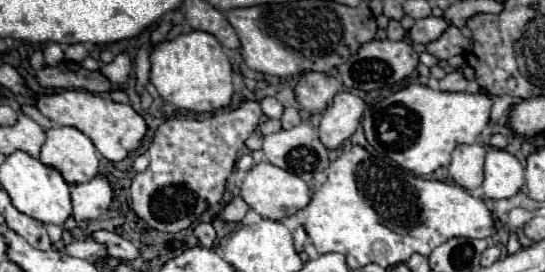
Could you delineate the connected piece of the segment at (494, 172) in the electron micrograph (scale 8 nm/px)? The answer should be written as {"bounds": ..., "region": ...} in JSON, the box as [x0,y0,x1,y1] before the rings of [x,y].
{"bounds":[483,148,525,200],"region":[[[489,148],[485,156],[483,194],[491,200],[511,198],[525,182],[525,172],[515,154],[499,148]]]}

